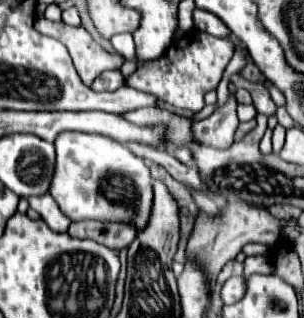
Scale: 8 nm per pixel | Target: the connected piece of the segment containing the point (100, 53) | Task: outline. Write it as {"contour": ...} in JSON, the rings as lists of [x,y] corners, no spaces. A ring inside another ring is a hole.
{"contour":[[[38,17],[34,27],[44,35],[50,35],[66,45],[70,57],[74,59],[74,67],[84,81],[84,85],[92,85],[92,81],[106,69],[120,69],[124,57],[118,53],[108,53],[102,49],[92,35],[84,27],[70,27],[66,23],[52,23],[46,17]]]}

